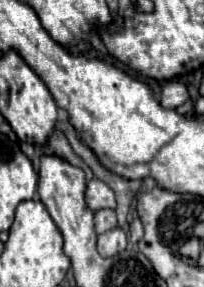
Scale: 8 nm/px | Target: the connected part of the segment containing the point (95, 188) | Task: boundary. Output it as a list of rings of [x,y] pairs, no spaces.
[[[93,178],[87,182],[87,194],[85,194],[85,200],[87,200],[87,206],[97,212],[101,208],[115,208],[117,202],[115,202],[115,192],[101,180]]]

